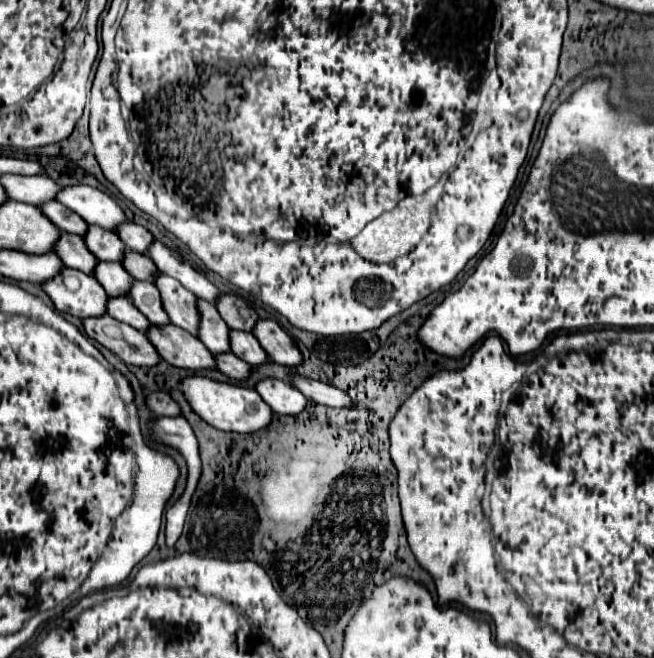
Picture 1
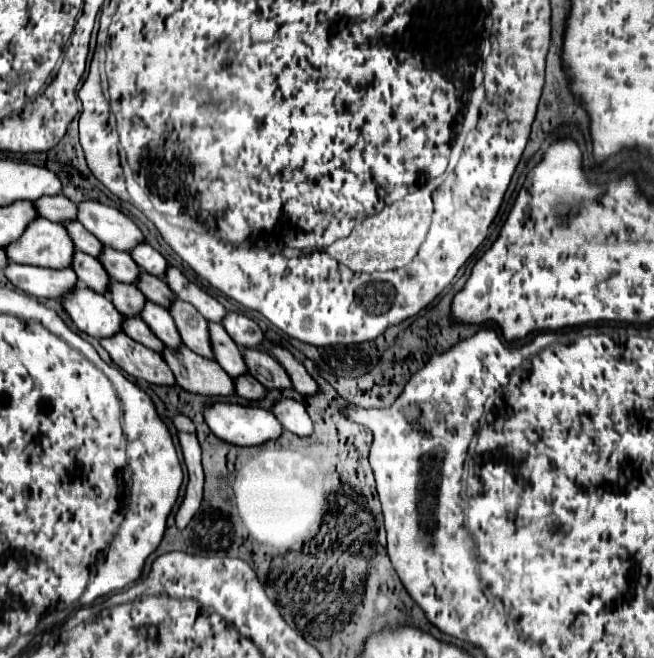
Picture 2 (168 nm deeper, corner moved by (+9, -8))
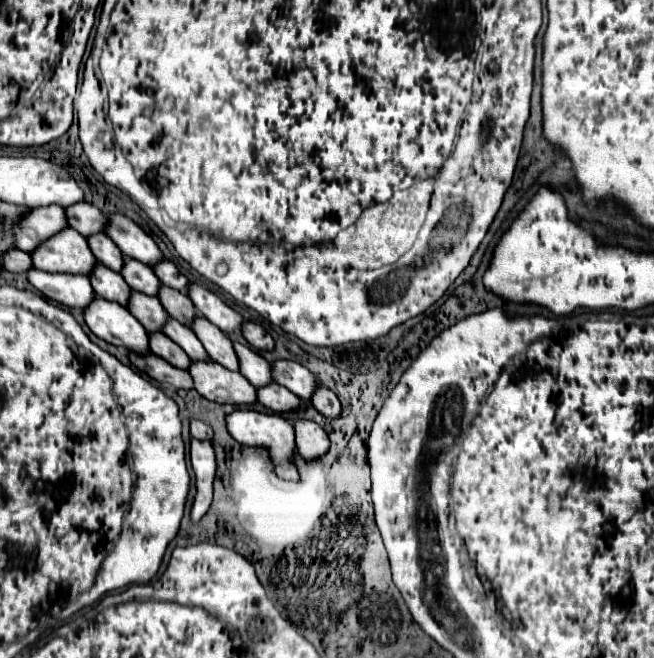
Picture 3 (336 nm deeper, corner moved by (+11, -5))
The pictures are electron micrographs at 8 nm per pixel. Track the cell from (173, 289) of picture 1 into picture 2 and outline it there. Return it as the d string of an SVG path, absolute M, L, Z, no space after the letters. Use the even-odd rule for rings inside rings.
M174 298L174 306L170 306L168 312L174 318L182 344L200 356L214 358L208 338L208 320L202 318L202 314L198 314L198 310L192 304L186 304L180 298Z

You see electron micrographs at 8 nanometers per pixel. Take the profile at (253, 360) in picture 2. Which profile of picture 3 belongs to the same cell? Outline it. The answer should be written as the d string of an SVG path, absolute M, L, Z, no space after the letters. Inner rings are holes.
M276 361L274 363L274 381L278 385L284 385L304 401L310 401L320 381L314 373L310 373L304 365L296 361Z

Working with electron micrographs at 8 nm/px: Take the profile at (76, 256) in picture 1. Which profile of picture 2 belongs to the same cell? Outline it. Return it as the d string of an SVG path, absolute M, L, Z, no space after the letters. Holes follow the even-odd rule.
M74 252L72 270L76 270L76 276L84 286L88 286L88 288L92 288L94 292L100 292L100 294L106 292L110 278L108 278L106 270L102 268L102 264L98 262L98 258L90 258L88 254Z

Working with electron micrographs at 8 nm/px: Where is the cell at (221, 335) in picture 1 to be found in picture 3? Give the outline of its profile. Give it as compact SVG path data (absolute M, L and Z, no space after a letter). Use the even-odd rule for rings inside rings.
M234 343L234 347L240 359L240 371L254 387L266 387L268 383L272 383L272 363L270 361L266 361L262 355L258 355L246 345Z

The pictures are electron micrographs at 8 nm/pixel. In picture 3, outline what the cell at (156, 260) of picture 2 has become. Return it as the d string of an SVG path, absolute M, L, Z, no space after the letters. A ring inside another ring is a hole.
M164 259L164 261L158 263L154 269L156 269L156 275L160 277L162 285L172 287L172 289L176 289L176 291L188 291L190 281L188 281L182 273L178 273L178 269L174 267L174 263L170 263L170 261Z

